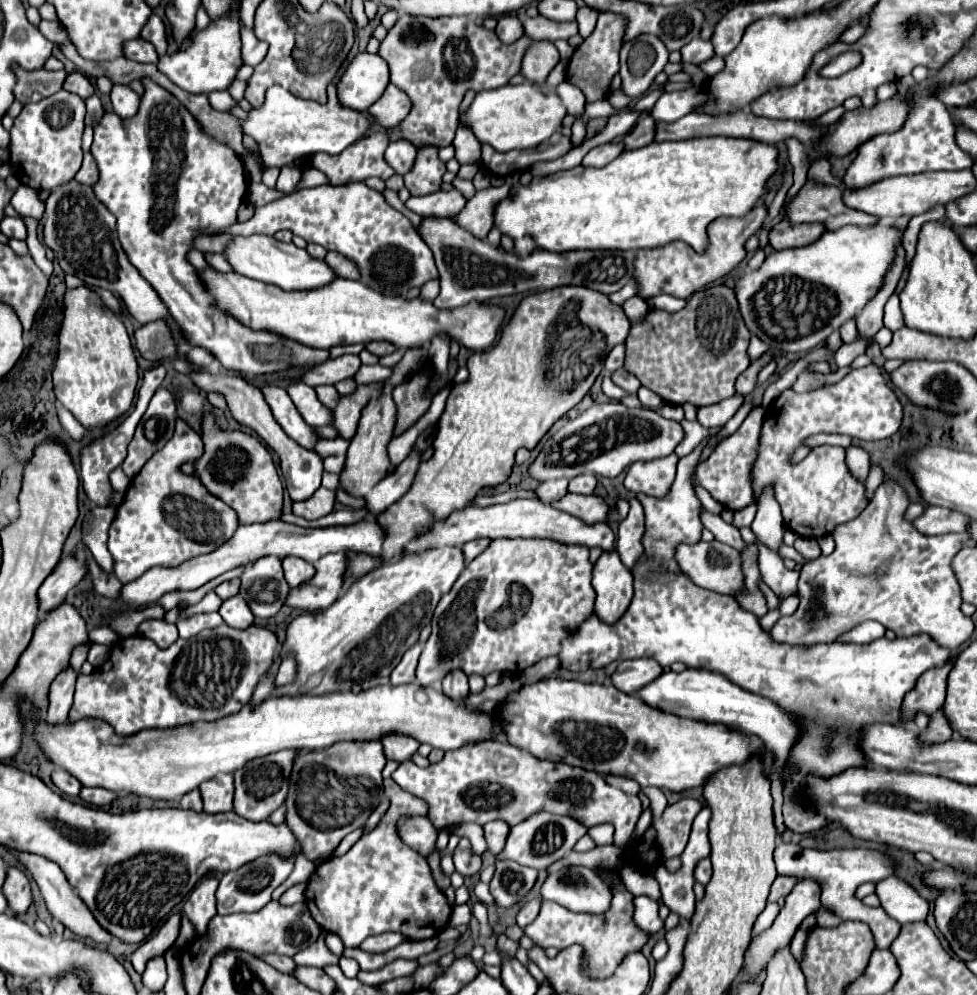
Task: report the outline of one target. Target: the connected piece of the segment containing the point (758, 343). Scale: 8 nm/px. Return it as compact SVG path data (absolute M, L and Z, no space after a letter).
M751 335L751 345L749 345L749 357L751 359L757 359L761 357L763 353L767 351L767 345L757 337L757 335Z

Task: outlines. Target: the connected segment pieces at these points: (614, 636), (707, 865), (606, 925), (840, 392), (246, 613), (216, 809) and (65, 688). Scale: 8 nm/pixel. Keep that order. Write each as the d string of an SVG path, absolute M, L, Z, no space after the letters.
M707 439L693 453L679 459L675 483L665 499L637 495L645 507L647 531L643 537L645 551L633 569L633 601L615 625L605 625L591 615L575 635L565 639L559 655L561 665L571 671L585 671L589 667L607 667L621 659L649 657L661 667L681 661L687 667L717 671L739 687L765 695L803 719L803 737L787 759L797 763L801 773L829 777L847 767L865 765L857 749L861 727L869 723L901 723L899 707L905 693L911 691L919 675L947 665L955 653L925 633L895 639L881 637L865 645L837 641L813 647L777 645L759 627L759 619L741 611L729 595L695 587L681 573L673 553L679 543L697 543L701 539L701 503L695 497L691 473L705 443Z
M701 859L693 871L695 879L701 883L701 885L707 885L709 879L711 879L711 861L709 859Z
M619 885L613 891L613 903L611 909L605 915L585 915L585 913L573 913L567 911L565 907L557 905L557 903L549 903L543 901L539 915L528 925L524 932L537 945L544 949L555 947L555 949L565 949L573 943L583 945L585 949L585 957L589 961L589 973L593 977L607 977L615 971L617 963L629 953L629 951L639 951L645 941L649 939L647 933L639 931L633 921L631 921L631 913L633 913L633 895Z
M867 365L867 367L855 369L839 383L823 385L823 387L811 389L807 393L797 393L793 389L785 389L767 407L767 417L761 427L757 459L751 467L753 499L759 501L763 491L767 487L773 487L775 499L781 505L783 519L787 519L787 525L791 531L795 531L799 537L813 537L813 539L833 533L833 529L837 525L855 519L867 507L869 501L865 495L865 483L863 481L857 483L857 477L849 471L849 467L845 463L845 449L841 449L841 447L817 447L803 461L791 463L795 449L799 449L807 437L813 437L817 433L845 433L845 435L851 435L857 439L885 439L885 437L891 437L899 429L901 417L903 417L901 403L899 403L895 391L891 389L891 385L887 383L883 369L877 365Z
M239 595L223 601L223 605L219 607L219 615L223 617L227 625L237 627L237 629L245 629L253 623L253 613L249 605L245 603L245 599L241 599Z
M217 775L199 785L205 813L223 813L233 809L233 775Z
M69 667L65 675L57 677L57 683L53 683L49 693L49 709L43 717L47 725L63 725L67 719L67 713L73 703L73 691L75 691L75 679L77 673Z

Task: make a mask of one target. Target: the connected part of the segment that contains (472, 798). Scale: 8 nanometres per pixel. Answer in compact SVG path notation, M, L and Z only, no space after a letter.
M479 743L477 747L465 747L465 751L447 751L439 763L425 769L411 761L401 763L393 773L393 781L429 803L429 819L437 829L463 821L485 825L497 819L513 827L533 813L547 811L569 815L587 829L599 823L611 823L615 825L615 845L625 847L643 813L637 795L627 795L607 785L601 773L537 759L511 743Z

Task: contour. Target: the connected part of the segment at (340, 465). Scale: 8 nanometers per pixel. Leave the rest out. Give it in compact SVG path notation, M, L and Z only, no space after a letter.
M329 455L329 457L325 457L325 469L341 475L341 471L345 469L345 455Z

